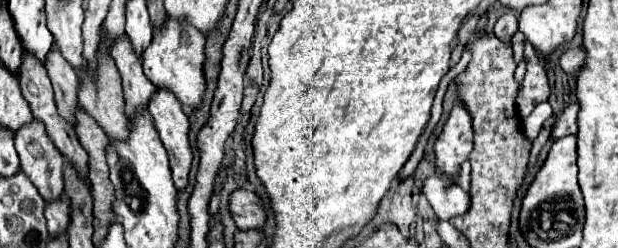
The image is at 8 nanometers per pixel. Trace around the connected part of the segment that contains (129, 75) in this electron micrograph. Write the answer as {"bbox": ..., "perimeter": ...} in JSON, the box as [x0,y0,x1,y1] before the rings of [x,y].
{"bbox":[111,35,155,113],"perimeter":[[[125,35],[115,39],[115,43],[111,47],[111,57],[123,79],[127,113],[133,113],[135,109],[143,109],[143,107],[147,109],[147,105],[155,93],[155,85],[151,85],[151,81],[143,75],[141,61],[135,55],[131,41],[127,41]]]}

